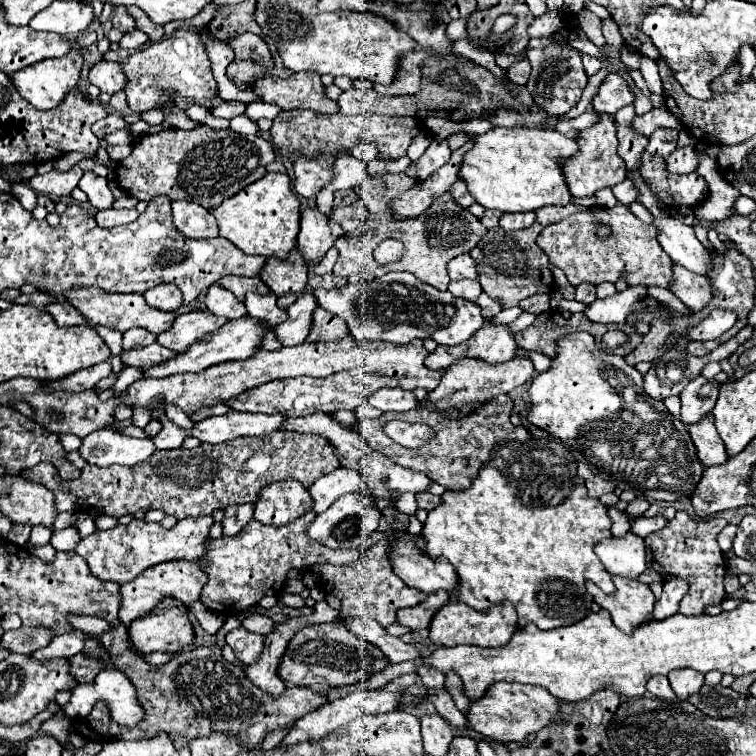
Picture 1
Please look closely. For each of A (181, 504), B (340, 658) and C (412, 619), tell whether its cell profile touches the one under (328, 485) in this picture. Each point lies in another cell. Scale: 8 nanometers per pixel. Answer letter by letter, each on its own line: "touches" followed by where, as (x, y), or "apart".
A: touches (323, 476)
B: apart
C: apart

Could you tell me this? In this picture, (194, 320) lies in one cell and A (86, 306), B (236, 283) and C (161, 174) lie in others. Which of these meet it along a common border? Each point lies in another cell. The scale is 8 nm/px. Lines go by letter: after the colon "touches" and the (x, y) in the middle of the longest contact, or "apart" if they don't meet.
A: touches (170, 327)
B: apart
C: apart

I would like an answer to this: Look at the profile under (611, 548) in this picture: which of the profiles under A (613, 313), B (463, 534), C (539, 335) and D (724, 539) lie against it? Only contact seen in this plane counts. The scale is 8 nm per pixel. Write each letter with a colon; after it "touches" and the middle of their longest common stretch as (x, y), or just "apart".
A: apart
B: touches (600, 540)
C: apart
D: apart

